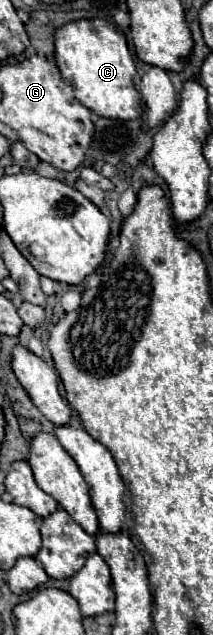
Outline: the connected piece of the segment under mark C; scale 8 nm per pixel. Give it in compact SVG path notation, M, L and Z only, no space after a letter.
M104 19L70 21L54 35L56 65L74 89L76 99L108 119L136 119L142 115L142 97L136 91L136 65L128 51L126 37L120 29L110 27Z

